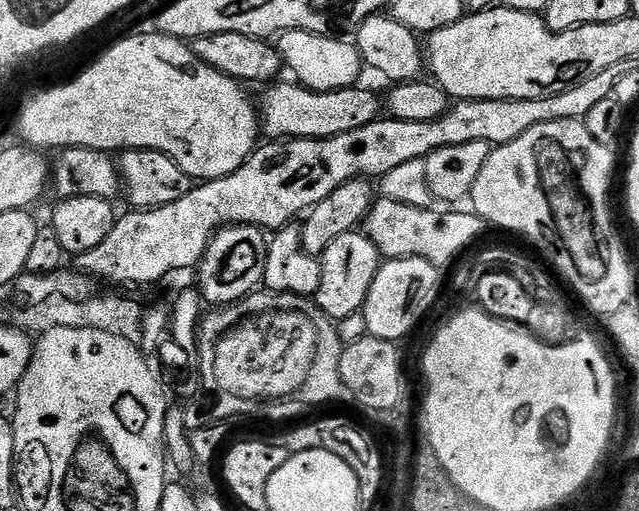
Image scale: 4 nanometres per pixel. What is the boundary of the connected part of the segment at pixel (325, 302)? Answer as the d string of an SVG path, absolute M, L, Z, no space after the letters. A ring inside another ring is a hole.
M363 230L347 231L342 233L342 237L334 237L334 241L330 241L324 254L319 256L319 261L322 281L314 296L319 314L339 321L342 317L350 317L350 313L363 311L370 285L374 285L374 277L382 262L382 256L374 241L370 241L370 237Z

